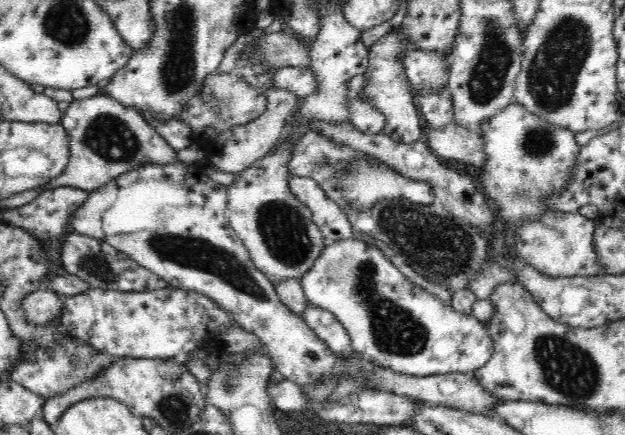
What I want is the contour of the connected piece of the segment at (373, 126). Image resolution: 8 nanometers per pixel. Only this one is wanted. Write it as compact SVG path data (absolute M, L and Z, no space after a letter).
M351 94L348 96L348 105L350 105L349 121L365 134L383 133L385 125L385 116L381 114L373 102L365 102L359 94Z

